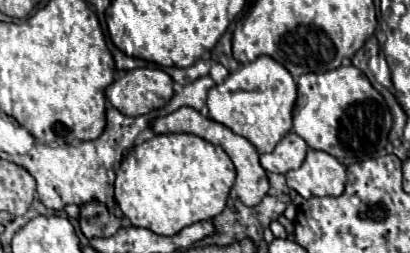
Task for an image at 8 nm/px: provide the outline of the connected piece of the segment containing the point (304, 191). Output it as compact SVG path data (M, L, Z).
M308 149L300 169L286 173L288 187L302 197L336 197L346 185L346 167L326 151Z

